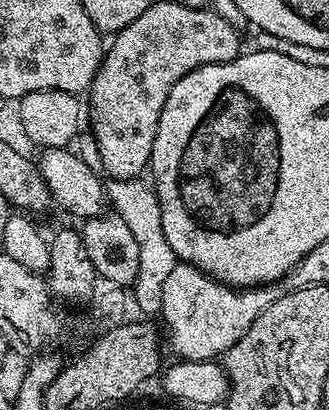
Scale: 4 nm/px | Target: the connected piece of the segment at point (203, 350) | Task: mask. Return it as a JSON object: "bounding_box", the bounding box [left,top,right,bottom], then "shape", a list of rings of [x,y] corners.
{"bounding_box":[159,262,281,360],"shape":[[[176,262],[169,278],[165,278],[163,289],[159,292],[159,307],[161,317],[167,323],[165,328],[165,340],[171,343],[171,348],[176,352],[179,360],[215,360],[222,357],[223,353],[233,346],[253,326],[253,322],[273,301],[281,295],[280,289],[275,286],[260,286],[258,288],[238,289],[230,284],[221,284],[218,280],[212,280],[206,276],[200,268],[191,264]]]}

